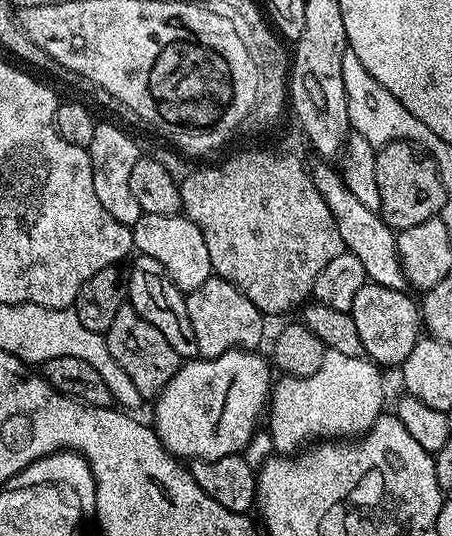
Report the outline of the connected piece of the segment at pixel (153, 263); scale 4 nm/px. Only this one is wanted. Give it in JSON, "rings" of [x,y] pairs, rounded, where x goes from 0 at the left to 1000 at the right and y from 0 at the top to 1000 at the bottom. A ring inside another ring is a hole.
{"rings":[[[305,472],[292,489],[294,498],[281,504],[283,569],[294,571],[299,582],[325,597],[325,604],[343,604],[343,612],[352,612],[352,619],[369,632],[369,642],[378,642],[378,649],[387,649],[405,672],[434,670],[431,618],[423,614],[423,595],[414,590],[409,549],[374,521],[352,485],[334,485],[334,478]]]}

